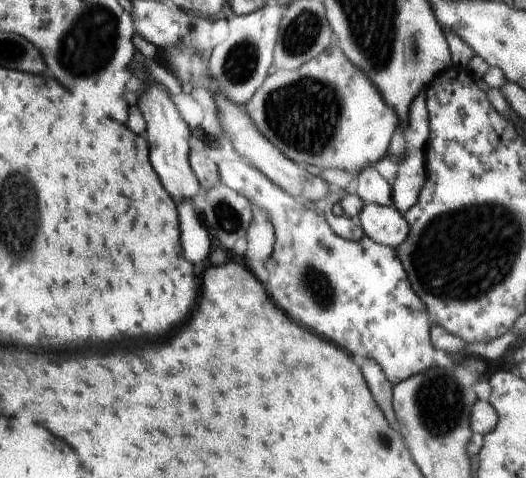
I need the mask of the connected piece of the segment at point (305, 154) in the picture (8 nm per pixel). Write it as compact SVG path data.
M328 46L295 70L277 69L244 105L259 132L294 163L360 170L394 151L401 119L342 49Z

